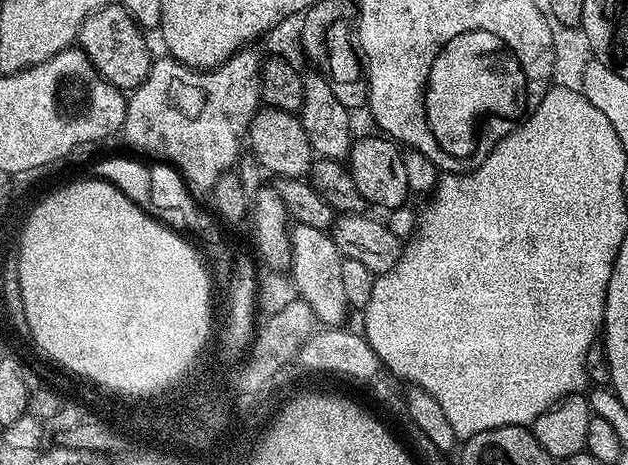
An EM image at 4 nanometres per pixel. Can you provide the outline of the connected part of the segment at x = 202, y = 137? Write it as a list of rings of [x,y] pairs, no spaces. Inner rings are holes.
[[[245,47],[215,69],[206,70],[192,69],[171,55],[157,56],[144,82],[131,90],[127,98],[128,106],[124,116],[122,137],[137,149],[137,154],[145,158],[154,157],[150,159],[172,166],[193,190],[215,190],[217,179],[233,168],[232,164],[240,153],[240,141],[242,145],[248,132],[248,124],[262,105],[260,93],[262,57],[259,57],[254,50],[255,48]]]

